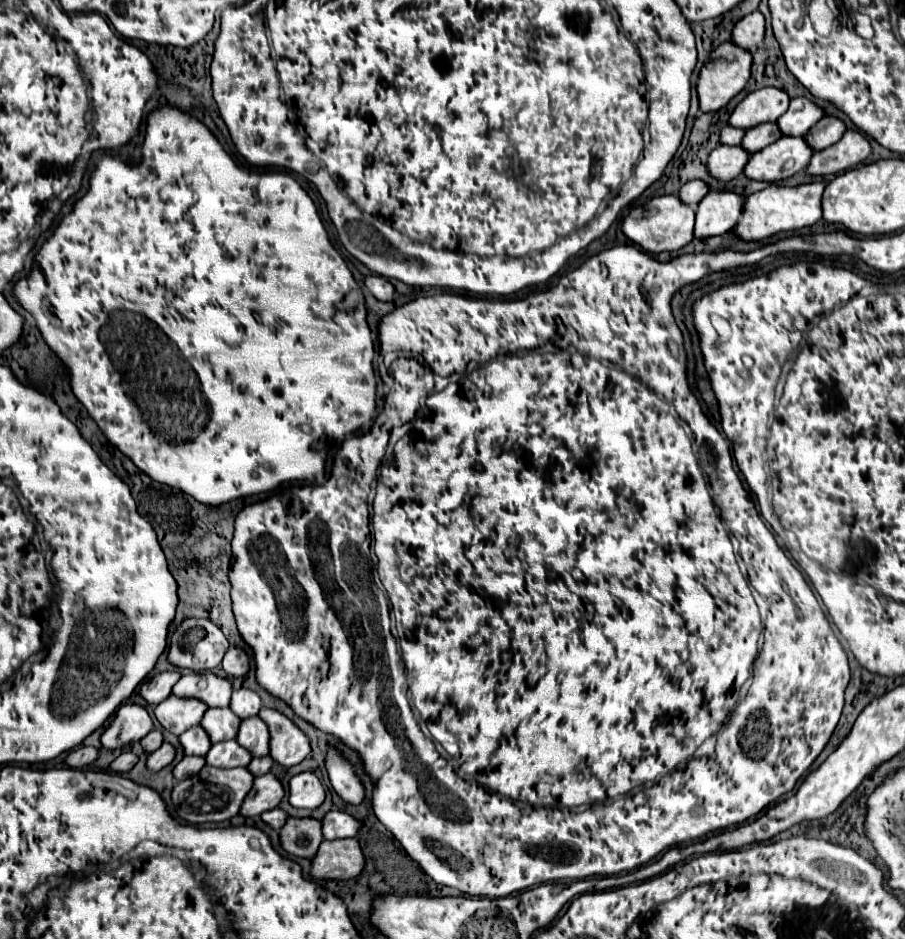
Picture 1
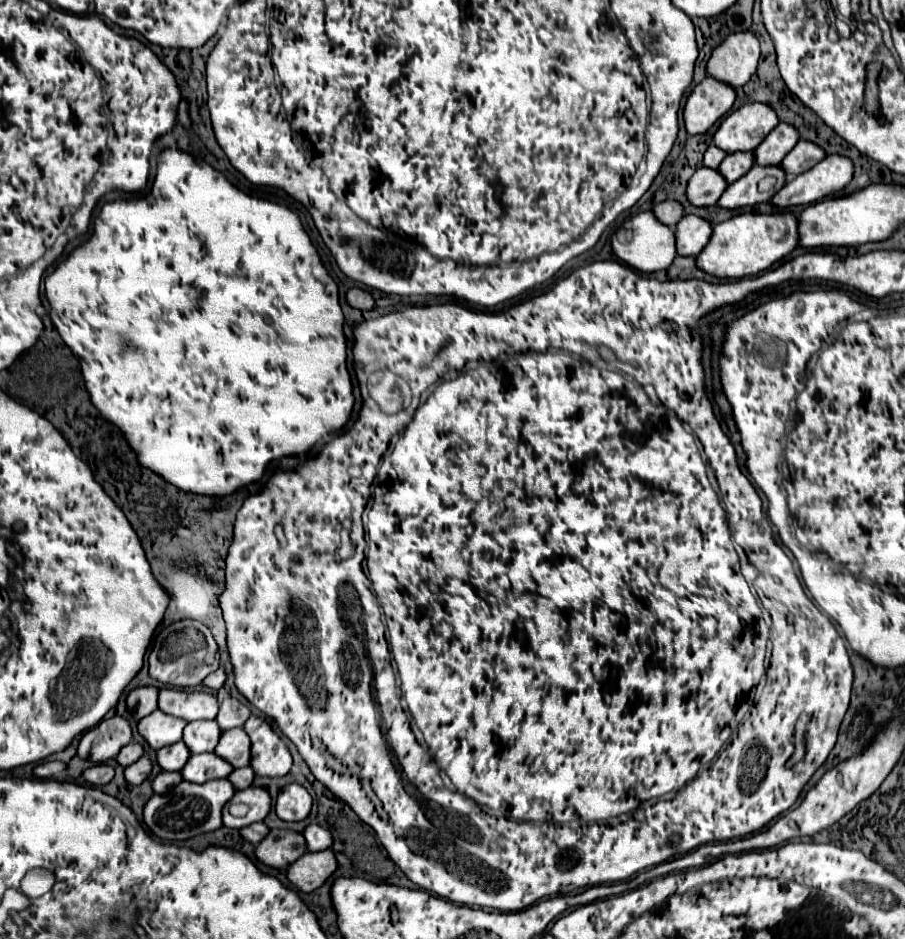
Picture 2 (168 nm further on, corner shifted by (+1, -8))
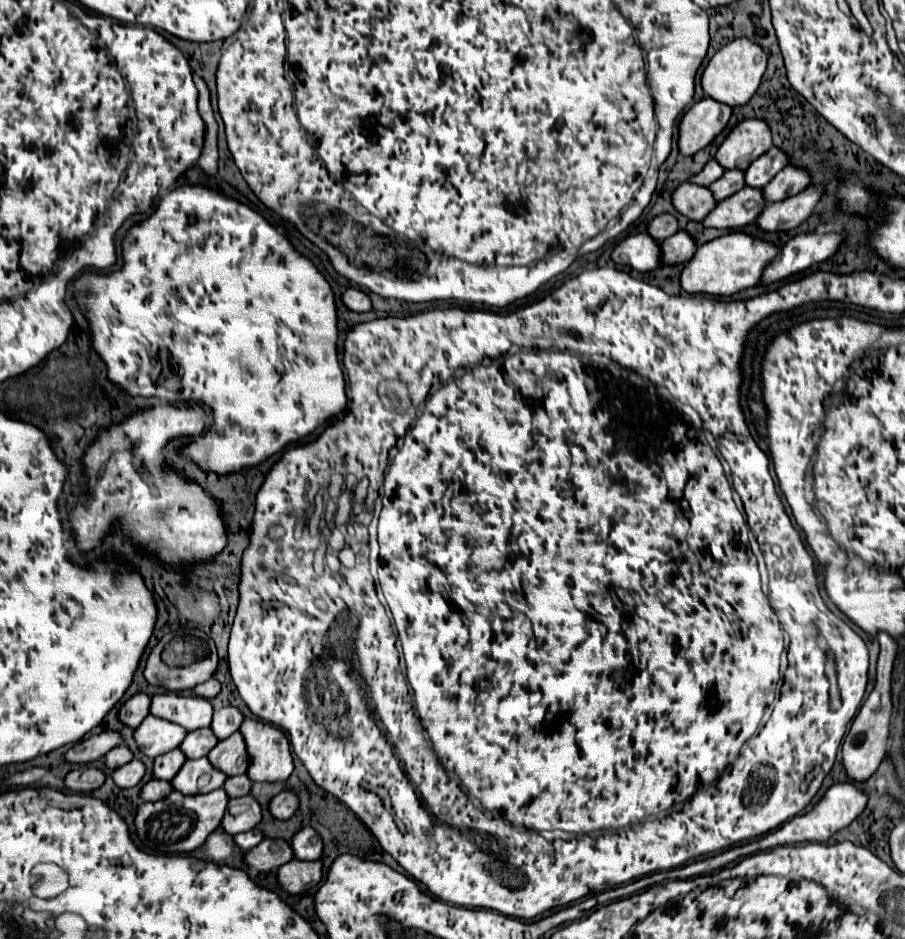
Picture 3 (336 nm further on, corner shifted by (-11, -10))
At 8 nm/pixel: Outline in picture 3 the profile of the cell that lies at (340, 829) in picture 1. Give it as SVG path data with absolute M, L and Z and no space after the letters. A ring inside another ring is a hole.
M303 827L301 831L297 831L291 837L291 849L293 849L293 857L301 859L301 861L317 861L321 857L323 851L323 843L321 837L317 835L315 829L311 827Z

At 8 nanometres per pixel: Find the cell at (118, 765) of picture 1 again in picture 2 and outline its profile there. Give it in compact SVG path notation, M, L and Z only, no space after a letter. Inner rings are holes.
M95 765L87 769L83 775L91 785L107 785L115 777L115 769L111 765Z

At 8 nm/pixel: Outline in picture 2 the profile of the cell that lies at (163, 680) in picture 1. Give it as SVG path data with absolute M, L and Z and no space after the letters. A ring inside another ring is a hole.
M153 685L133 689L127 697L127 707L133 713L133 717L143 719L149 713L153 713L157 709L157 695L159 695L159 689Z

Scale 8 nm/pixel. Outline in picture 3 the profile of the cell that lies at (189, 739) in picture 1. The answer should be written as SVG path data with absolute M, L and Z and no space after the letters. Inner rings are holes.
M173 749L165 755L159 755L153 761L153 777L163 779L163 781L171 781L183 763L185 763L185 755L179 749Z

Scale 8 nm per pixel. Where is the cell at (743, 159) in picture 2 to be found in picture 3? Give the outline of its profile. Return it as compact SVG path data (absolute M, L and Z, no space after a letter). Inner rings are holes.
M731 169L731 171L725 171L717 181L713 181L713 185L709 185L709 191L713 193L713 197L717 197L717 201L723 201L733 193L741 191L743 187L745 187L743 171Z

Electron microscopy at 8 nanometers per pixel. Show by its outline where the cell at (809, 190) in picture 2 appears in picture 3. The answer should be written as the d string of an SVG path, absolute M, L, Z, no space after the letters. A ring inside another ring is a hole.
M807 187L803 189L803 193L767 205L761 211L761 217L755 221L755 225L765 233L781 233L795 229L801 221L805 221L811 215L819 197L821 197L819 187Z

